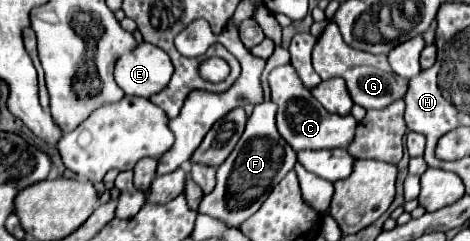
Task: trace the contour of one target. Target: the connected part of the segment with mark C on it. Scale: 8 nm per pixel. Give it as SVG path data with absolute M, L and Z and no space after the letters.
M279 66L269 74L269 86L271 86L271 100L279 106L277 110L277 128L279 134L287 140L287 144L299 152L299 150L323 150L323 148L347 148L351 140L355 138L355 118L349 116L337 116L329 114L319 106L315 96L301 84L299 76L295 74L293 66Z

